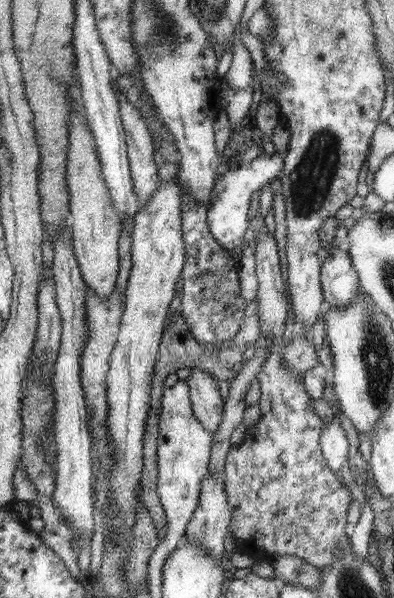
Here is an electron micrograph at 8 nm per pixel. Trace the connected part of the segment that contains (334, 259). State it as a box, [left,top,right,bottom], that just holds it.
[321,247,360,307]

